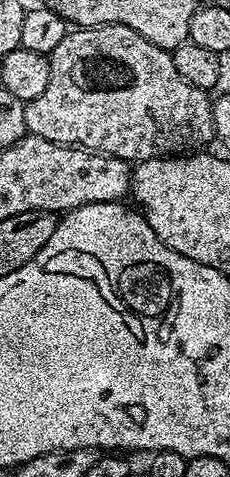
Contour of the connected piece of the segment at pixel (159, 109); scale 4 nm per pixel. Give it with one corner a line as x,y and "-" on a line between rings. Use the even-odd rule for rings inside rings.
100,24
98,28
80,28
76,27
74,30
68,31
68,34
65,38
61,38
61,42
57,42
57,46
53,49
52,52
49,53
49,59
47,62
47,85
39,91
39,96
37,98
33,98
32,100
26,101
25,107
27,108
23,112
23,124
28,133
33,136
40,136
41,138
45,138
49,142
53,142
54,144
69,144
72,148
86,148
88,152
98,152
104,156
115,156
118,160
126,160
128,162
138,162
141,160
156,160
158,156
173,156
176,154
183,154
188,151
187,148
190,146
194,140
199,140
203,136
203,128
205,132
205,125
208,123
211,114
211,106
210,103
205,102
203,104
203,96
205,96
204,89
202,88
194,88
193,85
185,83
182,78
177,74
177,70
173,66
173,62
171,61
171,52
165,48
158,48
157,46
153,46
149,43
145,38
141,38
141,34
137,34
133,30
129,30
129,26
125,26
124,24

